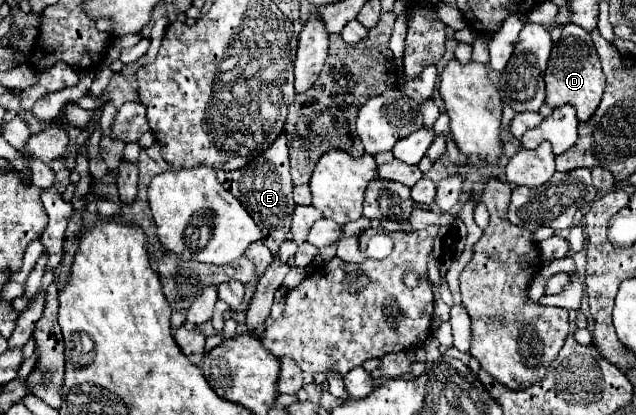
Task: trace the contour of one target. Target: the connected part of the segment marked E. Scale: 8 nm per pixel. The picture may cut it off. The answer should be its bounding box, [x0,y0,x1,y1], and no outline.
[217,132,293,254]

